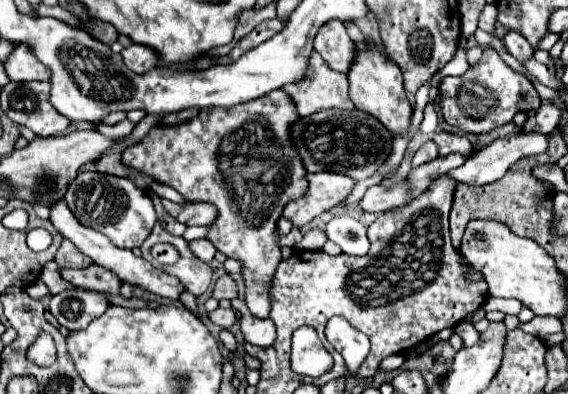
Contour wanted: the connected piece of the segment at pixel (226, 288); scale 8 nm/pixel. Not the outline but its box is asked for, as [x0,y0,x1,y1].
[212,274,238,300]

